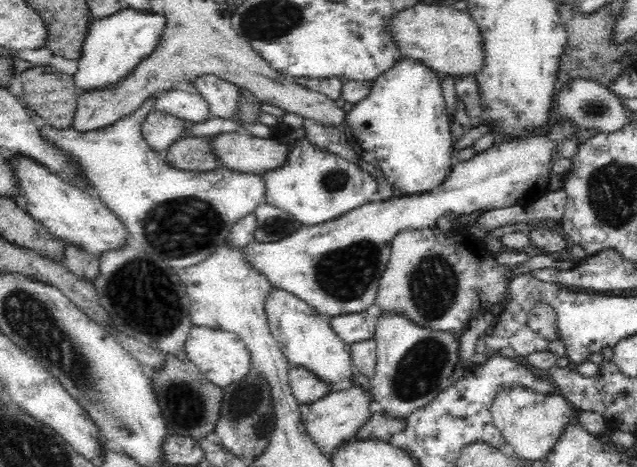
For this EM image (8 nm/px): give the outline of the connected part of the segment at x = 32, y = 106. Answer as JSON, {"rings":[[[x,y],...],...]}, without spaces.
{"rings":[[[50,66],[29,67],[20,73],[23,83],[23,102],[36,115],[38,121],[54,129],[72,127],[80,93],[75,87],[73,76],[63,74]]]}

